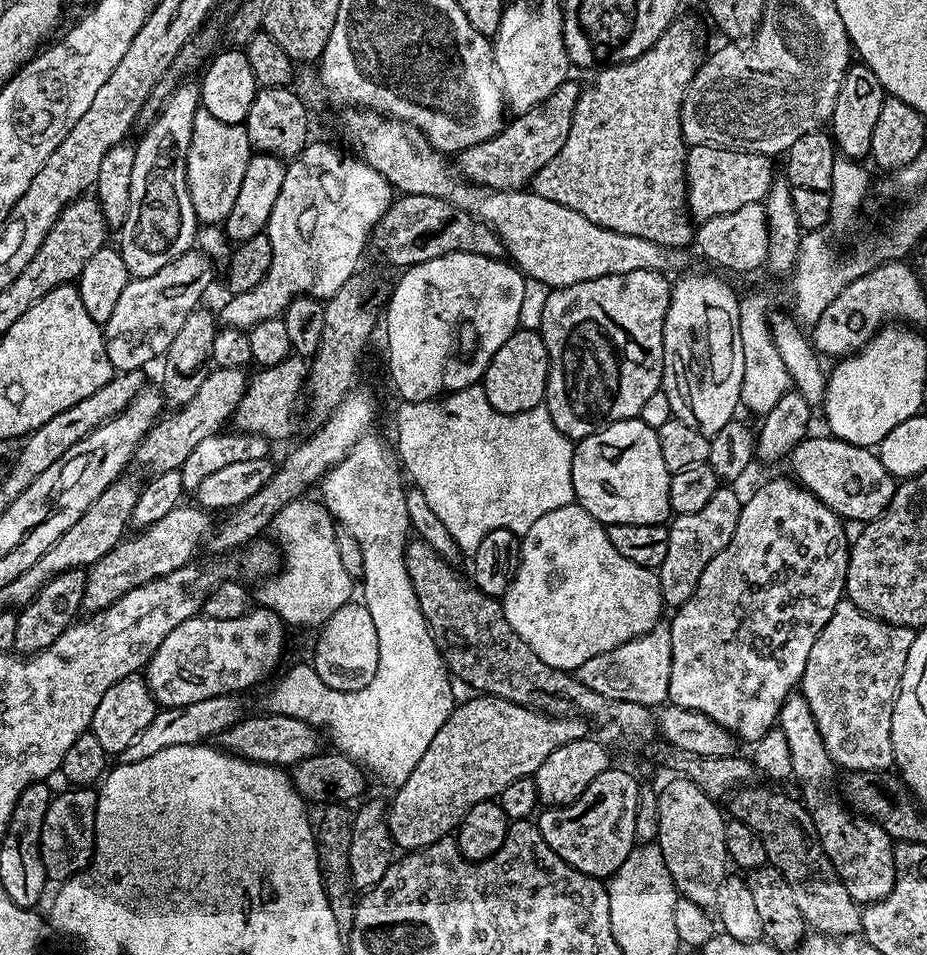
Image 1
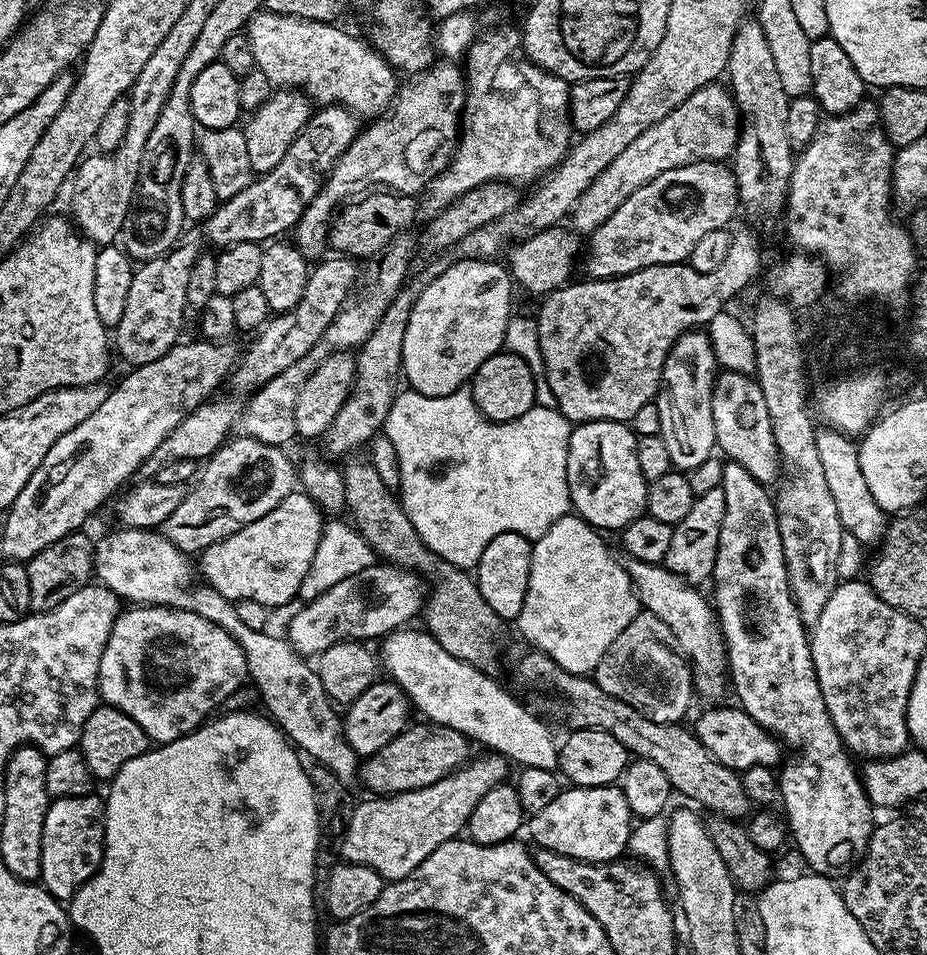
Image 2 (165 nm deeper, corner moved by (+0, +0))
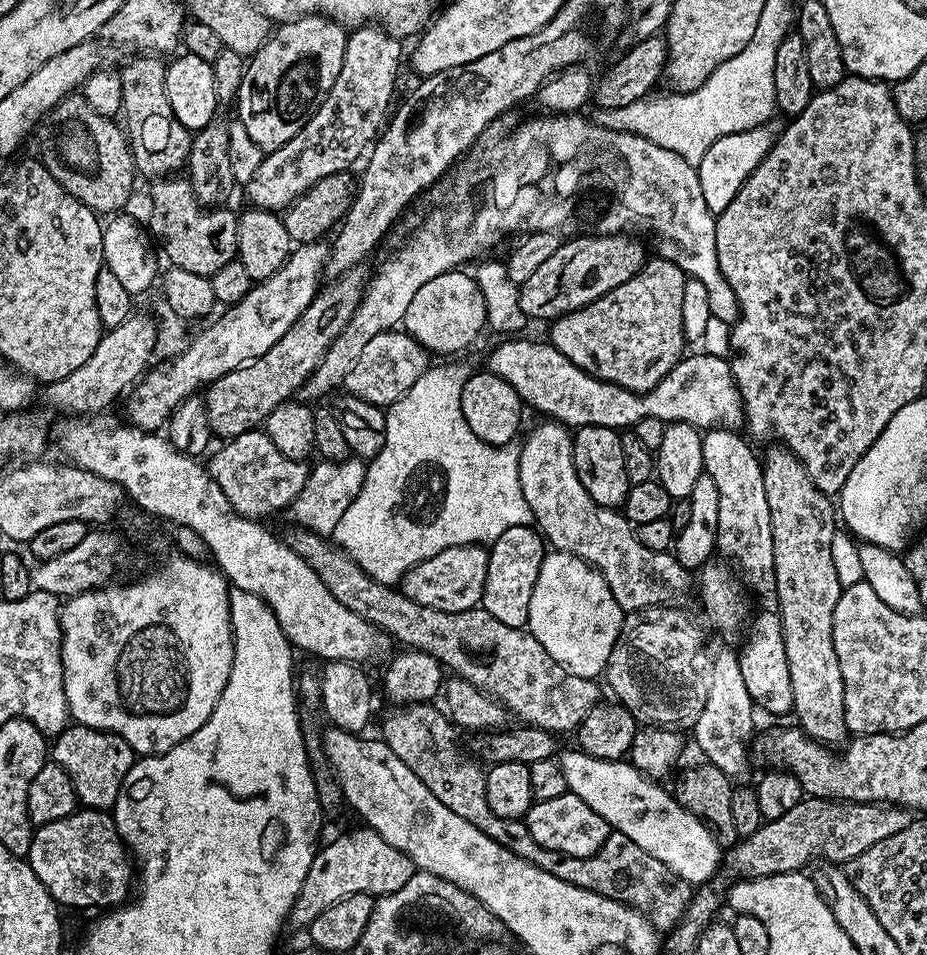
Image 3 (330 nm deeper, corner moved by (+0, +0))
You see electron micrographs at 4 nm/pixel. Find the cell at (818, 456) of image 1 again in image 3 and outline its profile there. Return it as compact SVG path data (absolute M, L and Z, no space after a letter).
M504 338L501 344L488 356L487 371L494 373L502 382L510 382L514 390L518 390L521 401L540 412L545 412L545 417L559 422L569 429L585 428L586 426L602 426L603 428L615 428L617 430L632 430L642 418L658 418L664 421L665 425L693 424L695 428L707 430L710 428L730 428L740 430L745 427L744 403L740 397L738 386L734 382L731 363L725 357L711 356L709 352L697 351L697 356L685 355L648 392L631 392L617 384L611 384L600 380L597 376L590 375L586 370L574 366L570 358L552 345L551 342L544 344L540 340L518 340L522 338Z

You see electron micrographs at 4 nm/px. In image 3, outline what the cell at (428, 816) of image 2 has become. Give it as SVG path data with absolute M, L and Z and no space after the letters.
M359 827L317 851L302 882L302 890L292 904L291 923L310 925L322 910L334 906L334 902L342 898L350 898L350 894L379 898L389 896L394 890L402 890L402 886L410 882L414 871L412 860L402 854L402 850L390 846L390 842L386 842L386 838L379 836L372 827Z

